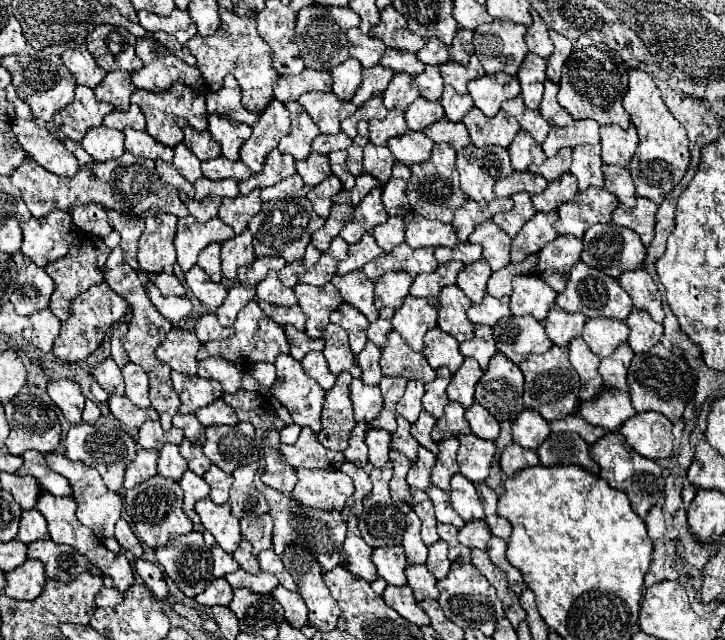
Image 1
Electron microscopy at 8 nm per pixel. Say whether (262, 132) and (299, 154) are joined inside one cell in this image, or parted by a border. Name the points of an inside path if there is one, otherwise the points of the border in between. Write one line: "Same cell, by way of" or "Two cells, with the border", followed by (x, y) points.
Two cells, with the border (278, 147), (280, 140), (284, 136), (288, 135), (288, 132), (291, 128), (290, 111), (288, 110), (288, 107), (285, 105), (285, 103)

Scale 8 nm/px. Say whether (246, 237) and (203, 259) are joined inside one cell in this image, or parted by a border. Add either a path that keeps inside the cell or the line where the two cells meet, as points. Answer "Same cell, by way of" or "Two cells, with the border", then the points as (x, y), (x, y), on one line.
Two cells, with the border (222, 243), (221, 263), (222, 272), (225, 277)

